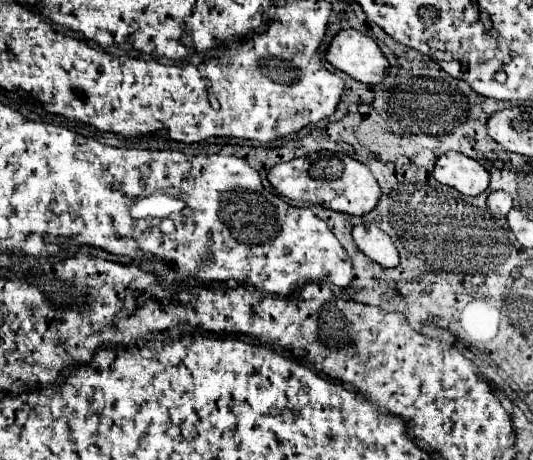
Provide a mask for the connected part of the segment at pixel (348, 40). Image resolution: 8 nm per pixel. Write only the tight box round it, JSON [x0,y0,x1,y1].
[326,30,388,84]

